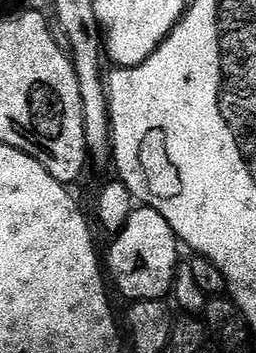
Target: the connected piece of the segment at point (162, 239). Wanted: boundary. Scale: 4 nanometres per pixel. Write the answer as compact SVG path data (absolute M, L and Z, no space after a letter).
M134 207L131 218L127 218L127 226L123 226L123 230L116 233L112 240L107 272L111 280L113 275L118 290L129 299L129 302L165 300L172 293L179 267L179 241L167 218L163 218L163 214L159 214L153 208Z

